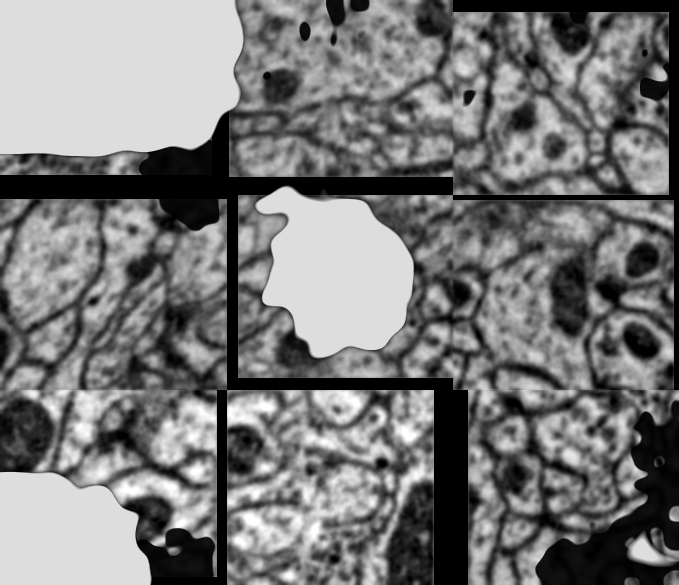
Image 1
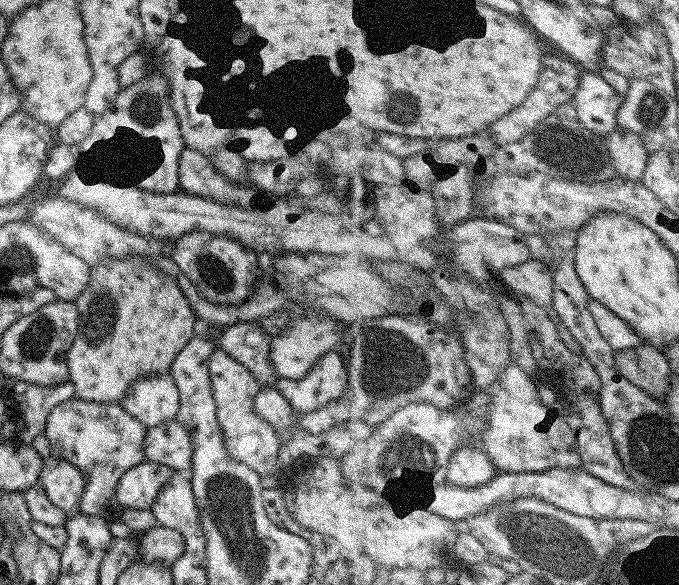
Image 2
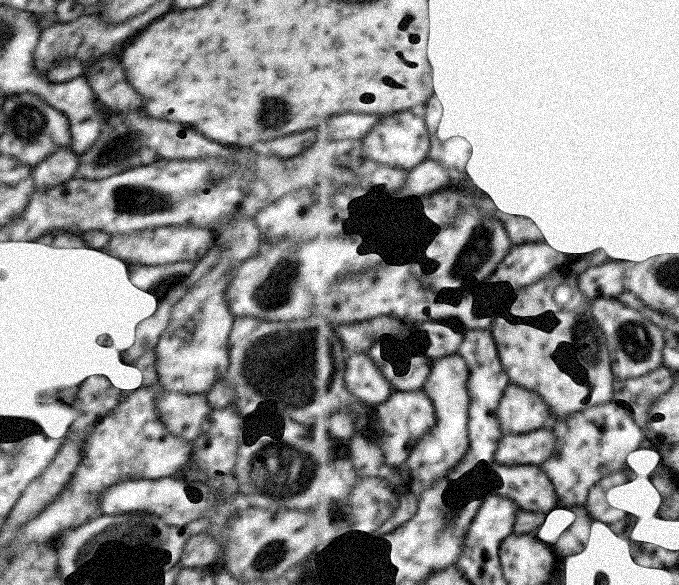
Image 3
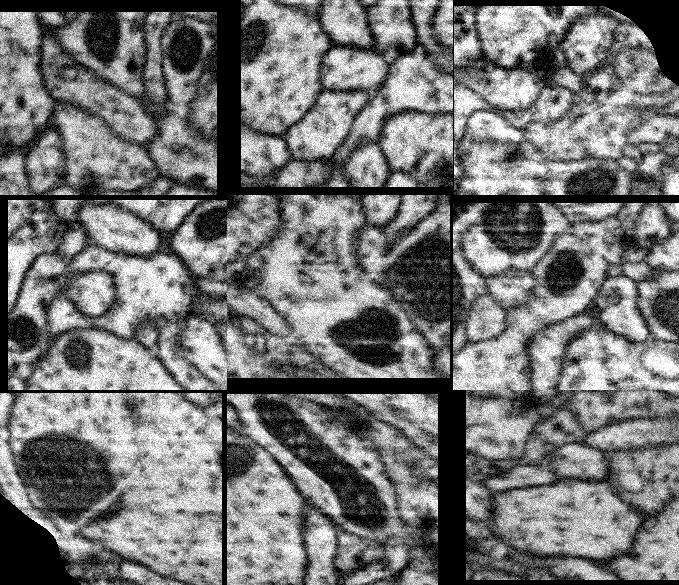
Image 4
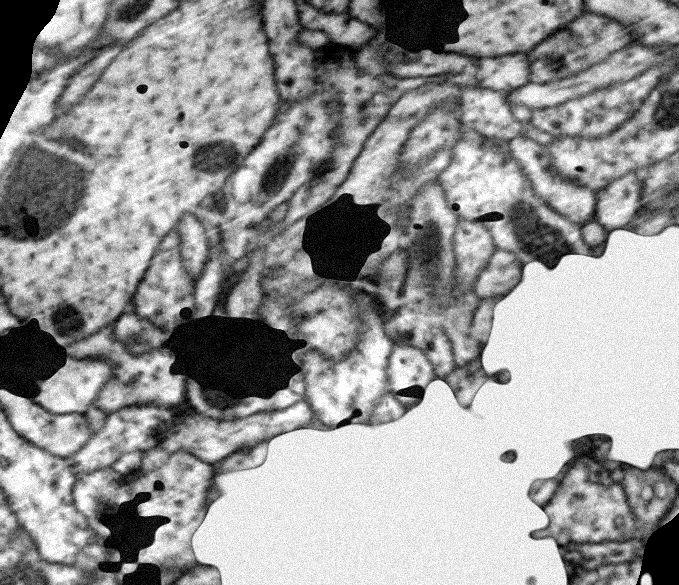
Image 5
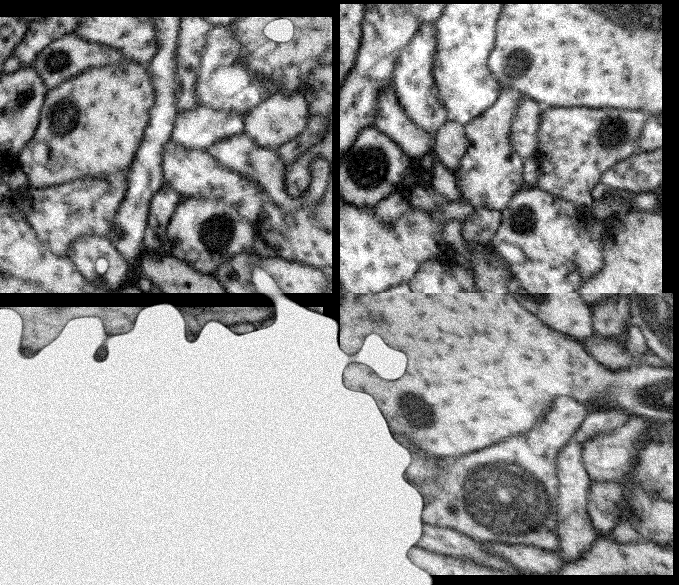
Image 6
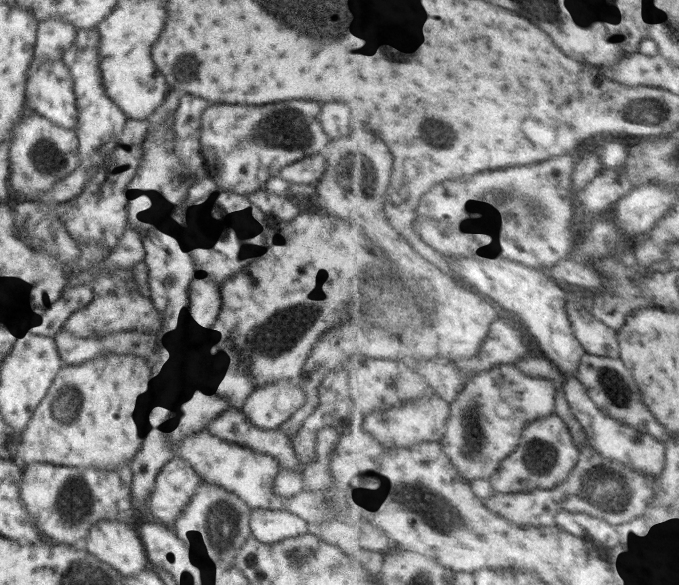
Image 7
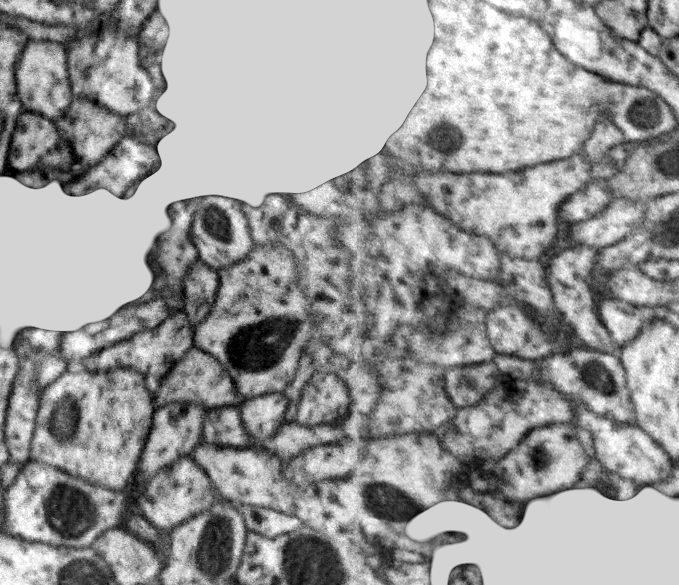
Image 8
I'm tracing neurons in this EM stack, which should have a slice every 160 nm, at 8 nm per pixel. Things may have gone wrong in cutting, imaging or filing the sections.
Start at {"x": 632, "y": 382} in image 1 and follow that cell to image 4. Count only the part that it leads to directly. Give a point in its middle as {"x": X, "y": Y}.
{"x": 186, "y": 42}

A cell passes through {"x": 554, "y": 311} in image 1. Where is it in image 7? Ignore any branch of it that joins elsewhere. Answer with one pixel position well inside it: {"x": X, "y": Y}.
{"x": 94, "y": 417}

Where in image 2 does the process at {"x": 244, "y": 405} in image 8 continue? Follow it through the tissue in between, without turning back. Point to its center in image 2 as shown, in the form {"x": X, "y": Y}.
{"x": 323, "y": 384}

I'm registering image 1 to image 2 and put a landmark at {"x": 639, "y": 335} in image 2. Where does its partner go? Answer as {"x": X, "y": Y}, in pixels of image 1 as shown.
{"x": 39, "y": 339}

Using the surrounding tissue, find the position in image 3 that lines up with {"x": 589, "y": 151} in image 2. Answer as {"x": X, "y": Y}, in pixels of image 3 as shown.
{"x": 89, "y": 151}

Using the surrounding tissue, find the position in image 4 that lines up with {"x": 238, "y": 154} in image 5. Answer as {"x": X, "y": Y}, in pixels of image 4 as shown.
{"x": 262, "y": 456}

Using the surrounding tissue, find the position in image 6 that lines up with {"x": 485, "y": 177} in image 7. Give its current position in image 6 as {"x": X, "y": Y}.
{"x": 478, "y": 459}

